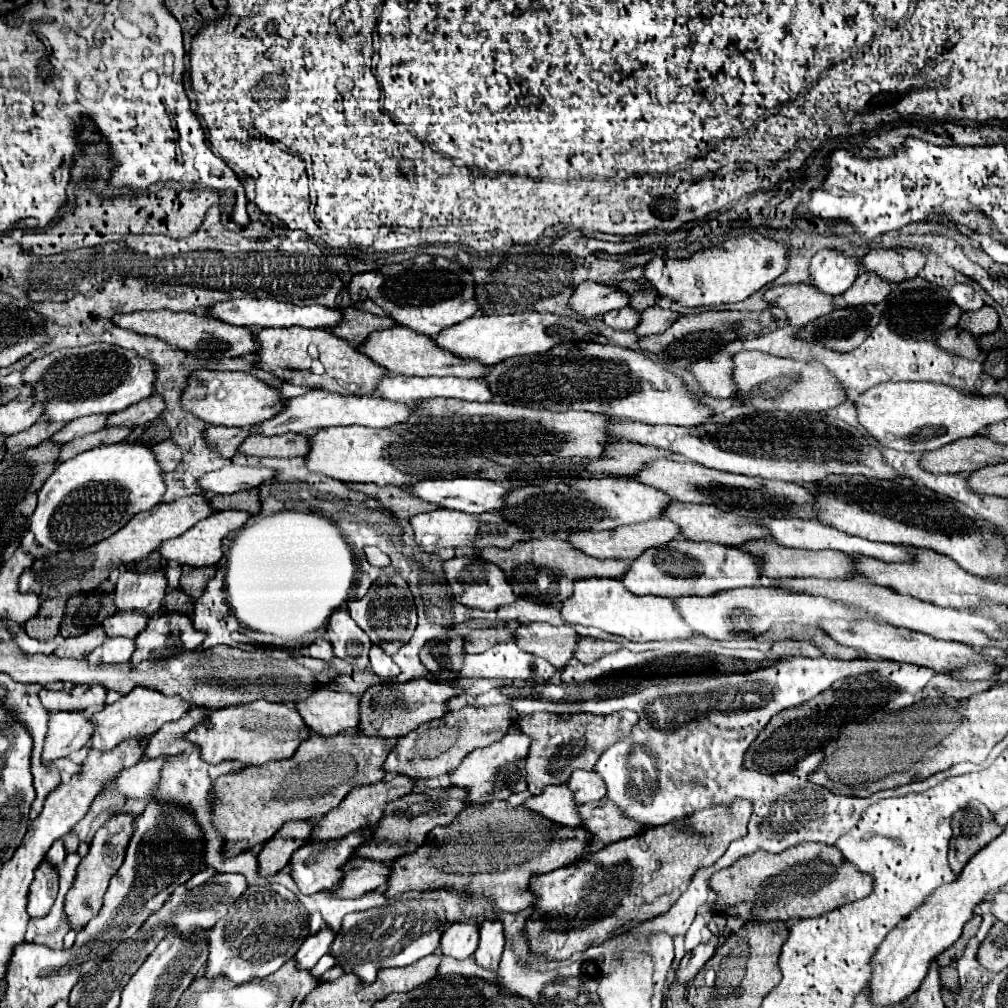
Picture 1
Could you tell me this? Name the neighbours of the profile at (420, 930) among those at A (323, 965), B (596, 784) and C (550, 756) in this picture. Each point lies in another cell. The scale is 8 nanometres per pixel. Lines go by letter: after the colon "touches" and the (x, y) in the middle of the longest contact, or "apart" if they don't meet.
A: touches (333, 957)
B: apart
C: apart

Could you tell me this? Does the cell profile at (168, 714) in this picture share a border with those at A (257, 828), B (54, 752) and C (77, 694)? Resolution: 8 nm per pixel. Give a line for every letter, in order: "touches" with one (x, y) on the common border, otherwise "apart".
A: apart
B: touches (93, 730)
C: touches (98, 711)

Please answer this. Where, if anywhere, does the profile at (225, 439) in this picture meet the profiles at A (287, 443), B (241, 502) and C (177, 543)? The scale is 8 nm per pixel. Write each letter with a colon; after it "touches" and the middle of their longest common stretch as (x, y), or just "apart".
A: touches (242, 443)
B: apart
C: apart

